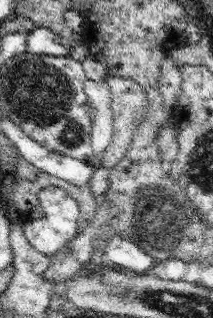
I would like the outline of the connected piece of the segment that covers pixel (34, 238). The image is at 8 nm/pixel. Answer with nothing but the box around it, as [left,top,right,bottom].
[23,188,81,256]

